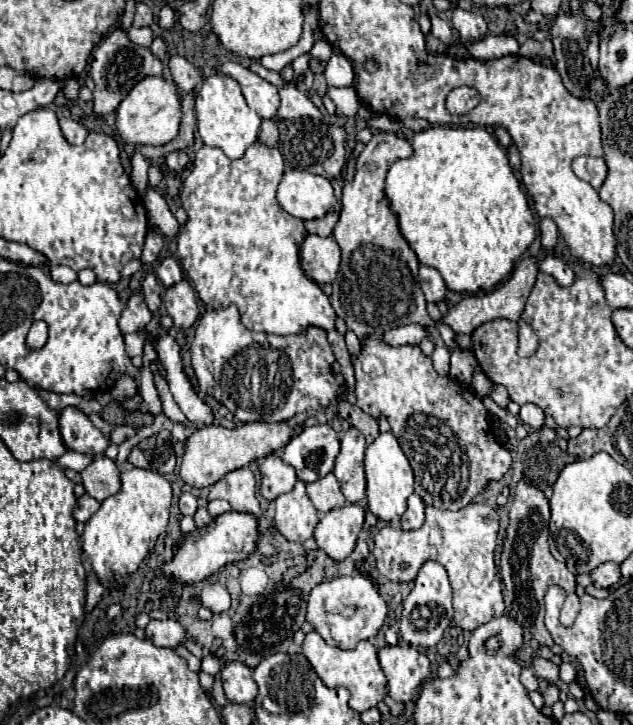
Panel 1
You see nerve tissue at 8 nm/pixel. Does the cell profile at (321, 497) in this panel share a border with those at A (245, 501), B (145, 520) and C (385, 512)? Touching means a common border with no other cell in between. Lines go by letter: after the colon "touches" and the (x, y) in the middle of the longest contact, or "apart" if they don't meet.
A: apart
B: apart
C: apart

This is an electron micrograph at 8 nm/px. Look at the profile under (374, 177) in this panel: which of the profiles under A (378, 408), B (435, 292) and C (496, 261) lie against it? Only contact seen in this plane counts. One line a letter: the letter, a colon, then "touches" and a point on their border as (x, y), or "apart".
A: touches (372, 335)
B: touches (419, 284)
C: touches (389, 202)

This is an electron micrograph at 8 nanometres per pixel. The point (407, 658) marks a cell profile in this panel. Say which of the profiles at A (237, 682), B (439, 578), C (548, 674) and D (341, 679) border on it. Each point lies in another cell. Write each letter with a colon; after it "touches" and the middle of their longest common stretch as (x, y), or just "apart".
A: apart
B: touches (409, 645)
C: apart
D: touches (383, 671)

